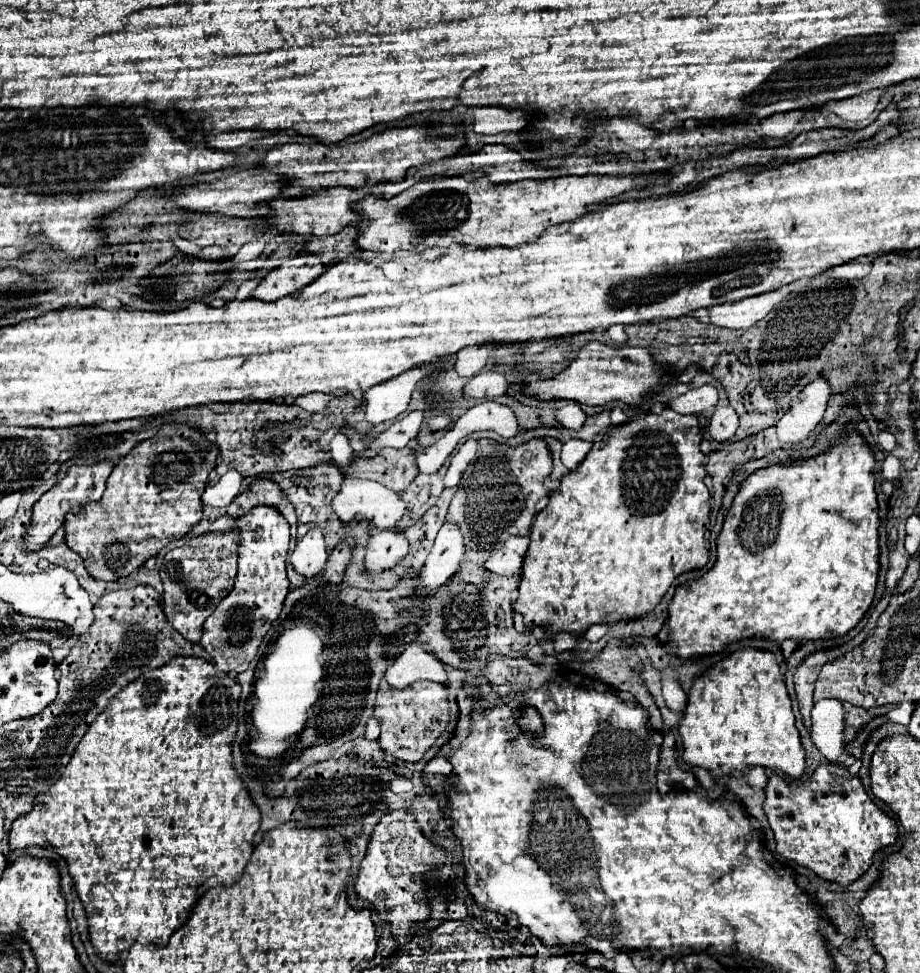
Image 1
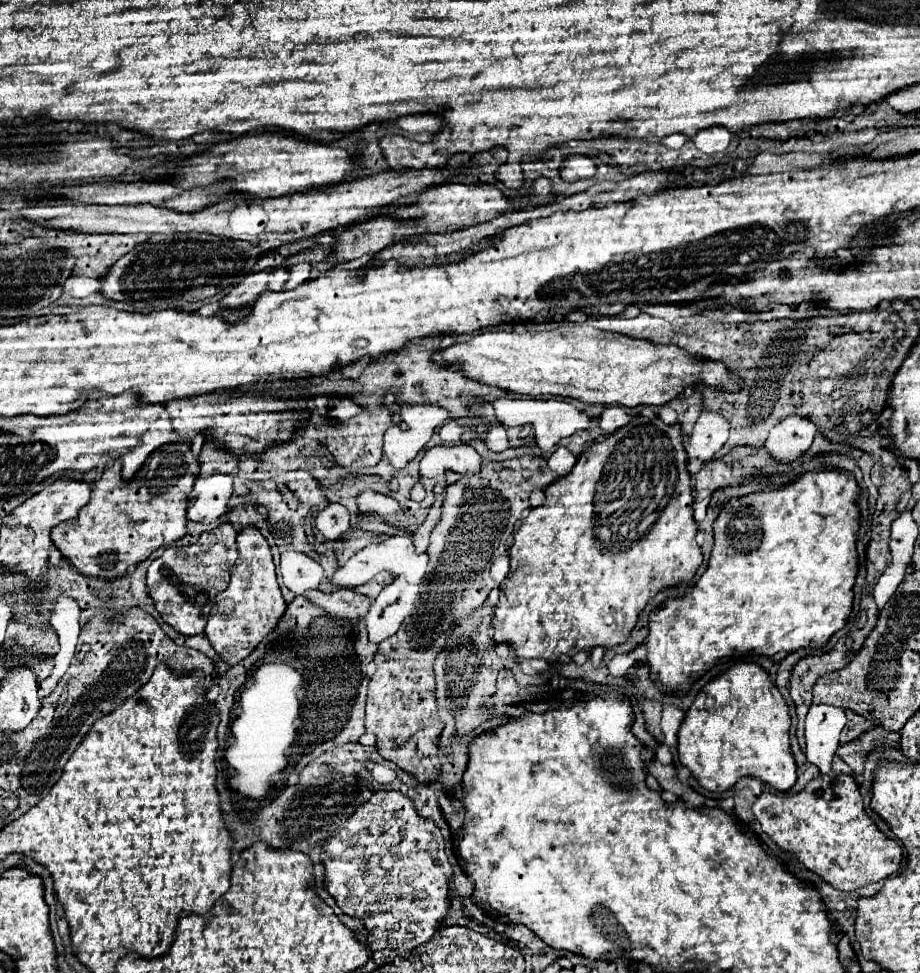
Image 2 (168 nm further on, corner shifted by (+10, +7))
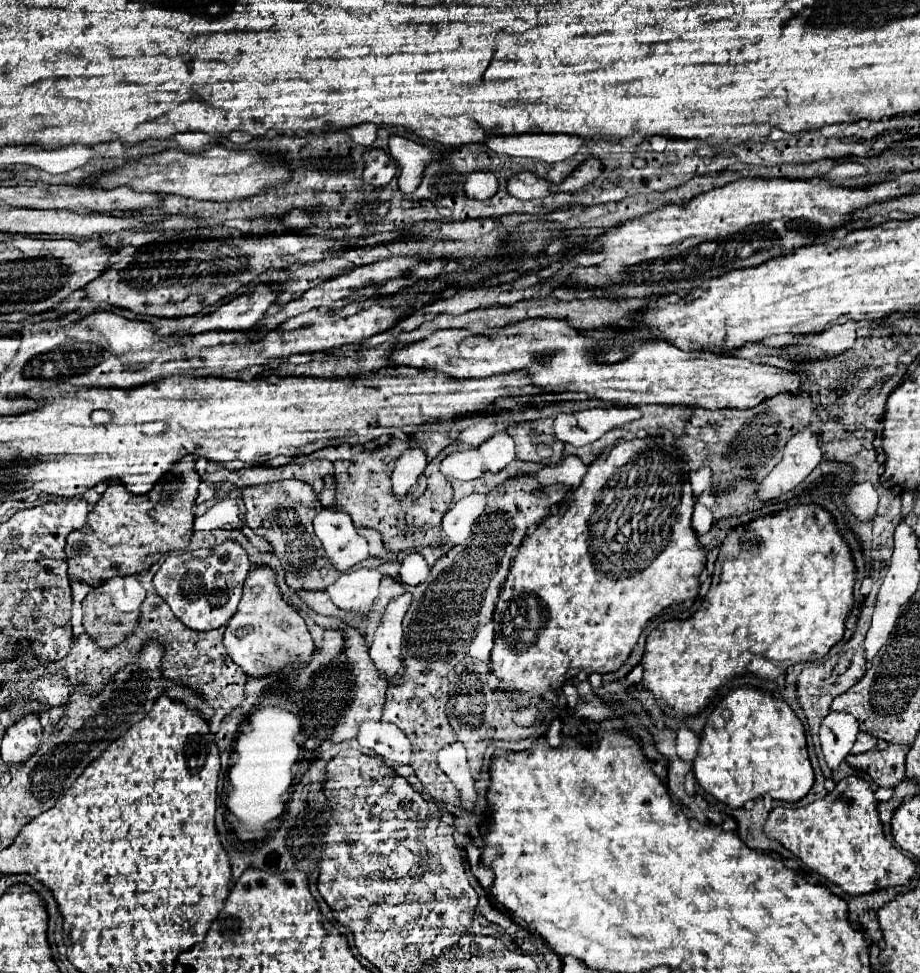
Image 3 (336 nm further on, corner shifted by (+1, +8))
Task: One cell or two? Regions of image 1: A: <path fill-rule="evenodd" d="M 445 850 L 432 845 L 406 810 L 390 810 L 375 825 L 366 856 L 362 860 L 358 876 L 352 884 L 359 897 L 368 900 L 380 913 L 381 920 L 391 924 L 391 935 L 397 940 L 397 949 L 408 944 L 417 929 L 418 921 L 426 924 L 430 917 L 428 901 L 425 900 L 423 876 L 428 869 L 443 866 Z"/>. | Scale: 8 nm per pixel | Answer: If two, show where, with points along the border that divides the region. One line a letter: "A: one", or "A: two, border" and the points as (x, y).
A: one

